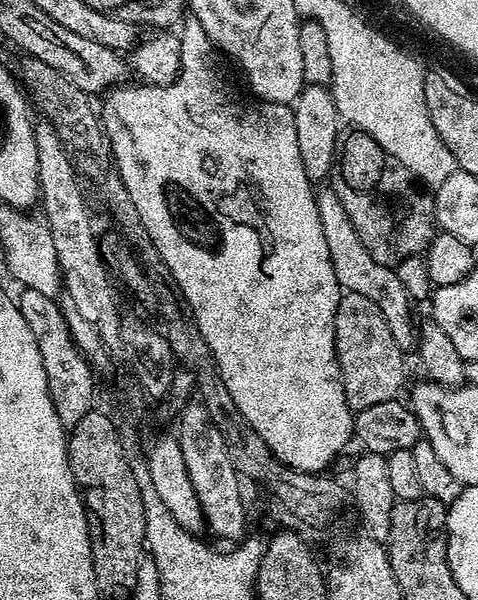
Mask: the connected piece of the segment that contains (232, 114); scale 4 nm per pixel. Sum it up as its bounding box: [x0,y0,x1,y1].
[102,17,354,473]

